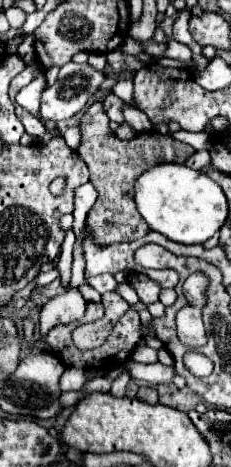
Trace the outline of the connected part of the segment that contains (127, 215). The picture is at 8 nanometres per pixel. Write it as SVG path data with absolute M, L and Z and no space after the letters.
M96 102L88 108L88 112L82 118L82 144L78 148L78 154L86 162L90 170L90 182L98 190L98 200L88 212L86 226L90 236L98 246L114 244L114 242L132 242L146 232L150 232L150 226L142 220L142 216L136 212L134 204L134 178L138 178L146 168L152 168L154 164L174 162L174 164L186 164L186 160L196 152L192 146L182 144L170 136L162 136L156 130L140 132L132 140L120 140L116 136L110 136L108 118L104 116L102 102Z

